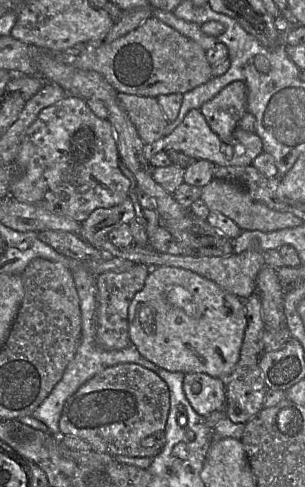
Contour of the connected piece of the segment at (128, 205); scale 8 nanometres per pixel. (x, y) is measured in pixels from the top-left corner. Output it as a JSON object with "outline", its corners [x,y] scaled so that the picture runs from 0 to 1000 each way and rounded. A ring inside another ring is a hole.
{"outline":[[[430,409],[361,427],[321,427],[266,458],[259,485],[302,505],[331,513],[331,501],[354,480],[400,460],[423,460],[443,444]]]}

